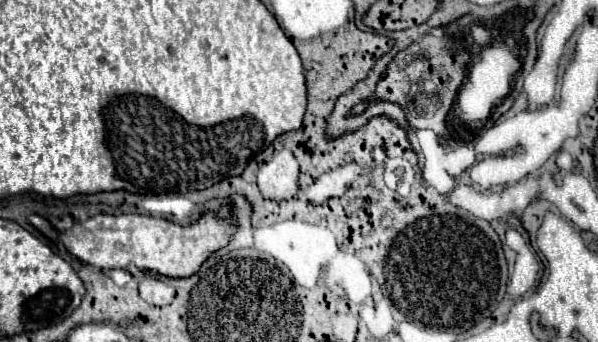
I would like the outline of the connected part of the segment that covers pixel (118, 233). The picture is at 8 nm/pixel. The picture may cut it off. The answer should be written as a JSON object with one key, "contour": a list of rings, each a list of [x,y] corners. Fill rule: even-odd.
{"contour":[[[100,212],[96,216],[88,216],[82,222],[74,222],[70,230],[60,232],[60,242],[82,262],[100,270],[130,268],[132,264],[142,270],[154,270],[168,278],[188,278],[200,270],[212,252],[228,246],[234,232],[236,220],[232,214],[220,216],[216,212],[204,212],[198,216],[198,220],[182,226],[144,214],[114,216]]]}

